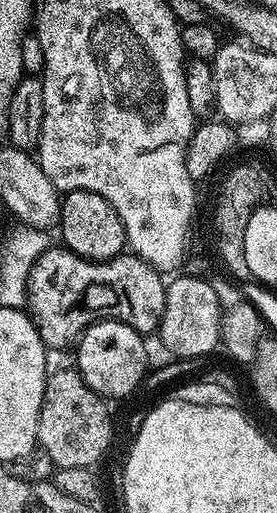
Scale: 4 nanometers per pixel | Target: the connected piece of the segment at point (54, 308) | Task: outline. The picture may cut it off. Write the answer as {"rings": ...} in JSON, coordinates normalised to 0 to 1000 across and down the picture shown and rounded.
{"rings":[[[220,478],[181,480],[177,487],[134,503],[105,534],[105,581],[97,606],[130,634],[166,678],[235,676],[267,667],[310,637],[357,630],[368,622],[408,622],[419,630],[487,641],[513,657],[563,647],[581,635],[596,602],[596,561],[585,530],[563,528],[531,509],[477,493],[440,493],[383,513],[336,513]]]}

